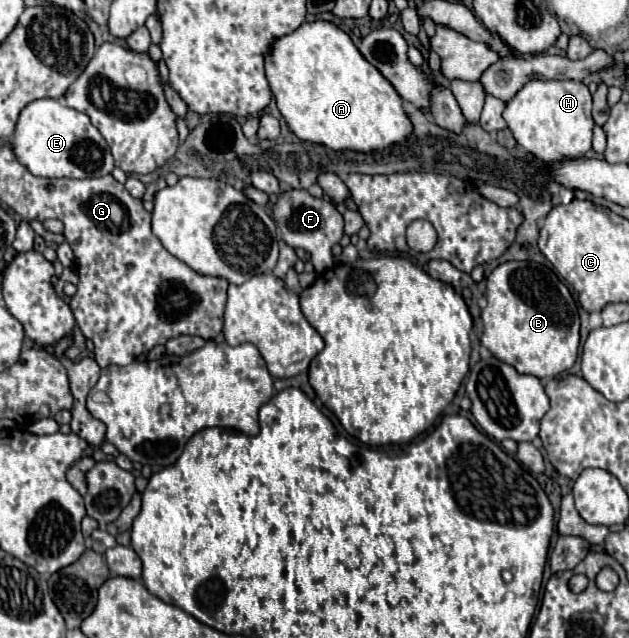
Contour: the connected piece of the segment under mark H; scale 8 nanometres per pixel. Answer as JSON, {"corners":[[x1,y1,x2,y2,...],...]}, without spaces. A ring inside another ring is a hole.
{"corners":[[531,80,507,102,503,118,517,144,541,162,553,164,583,158,591,150,595,122,591,116,591,92,583,82]]}

